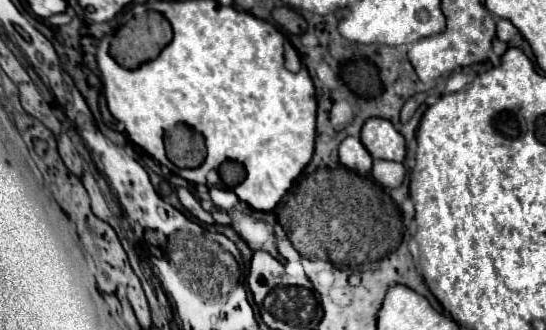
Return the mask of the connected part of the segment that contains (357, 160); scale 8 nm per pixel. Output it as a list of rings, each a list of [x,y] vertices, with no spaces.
[[[345,137],[338,147],[340,163],[348,169],[353,169],[357,173],[369,173],[373,159],[365,145],[357,137]]]

